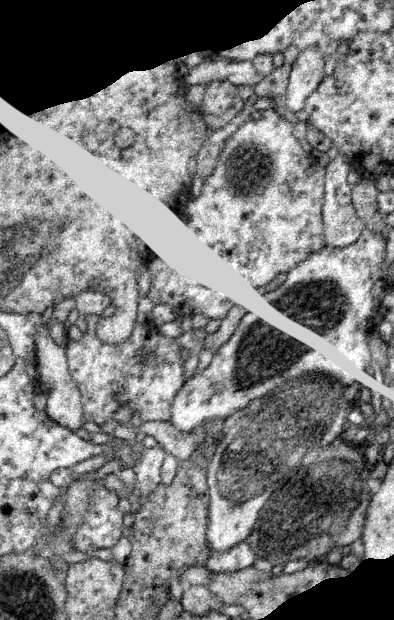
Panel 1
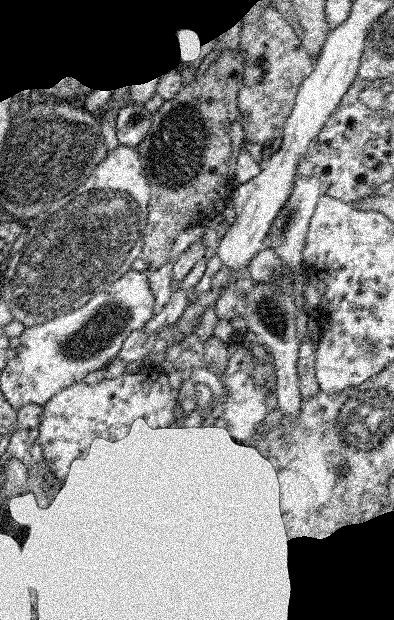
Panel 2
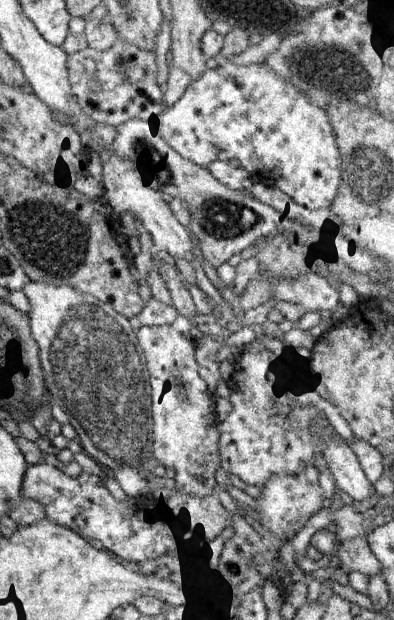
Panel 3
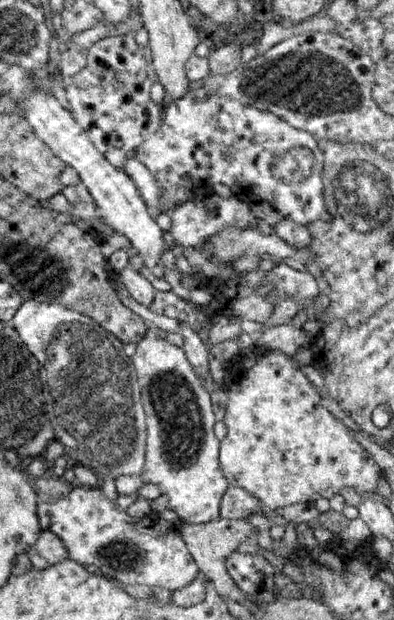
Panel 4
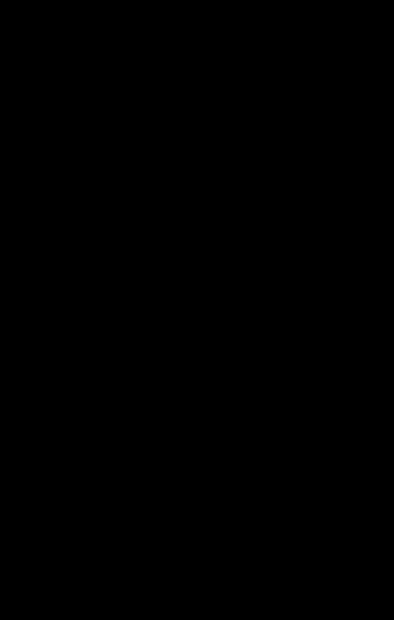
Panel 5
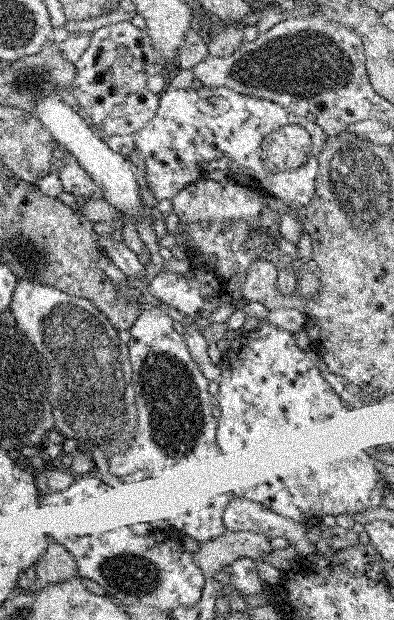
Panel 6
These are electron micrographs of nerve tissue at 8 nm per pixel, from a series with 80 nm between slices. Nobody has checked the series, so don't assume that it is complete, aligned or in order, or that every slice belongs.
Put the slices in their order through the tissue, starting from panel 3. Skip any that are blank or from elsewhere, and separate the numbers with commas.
3, 2, 4, 6, 1

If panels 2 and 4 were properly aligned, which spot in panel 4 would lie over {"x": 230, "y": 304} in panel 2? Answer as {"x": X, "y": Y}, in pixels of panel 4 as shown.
{"x": 204, "y": 277}

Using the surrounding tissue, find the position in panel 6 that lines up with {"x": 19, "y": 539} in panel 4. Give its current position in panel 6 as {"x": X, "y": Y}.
{"x": 22, "y": 550}

